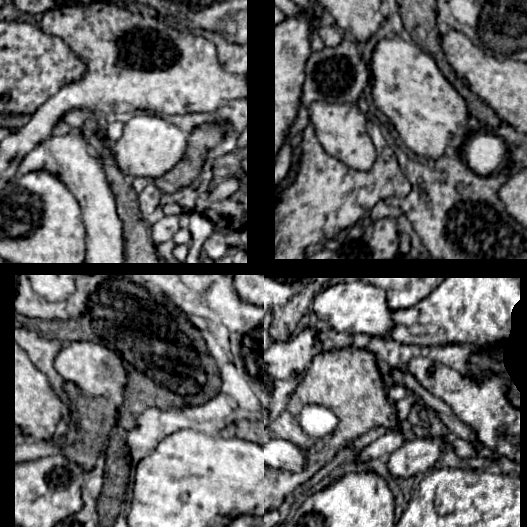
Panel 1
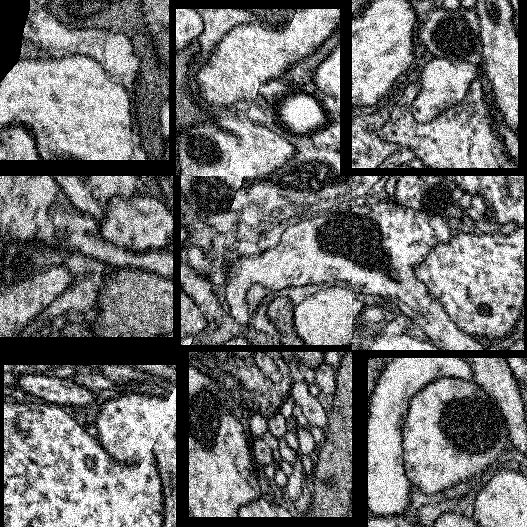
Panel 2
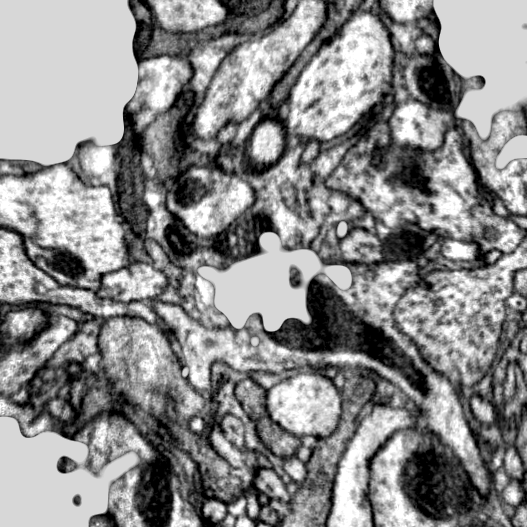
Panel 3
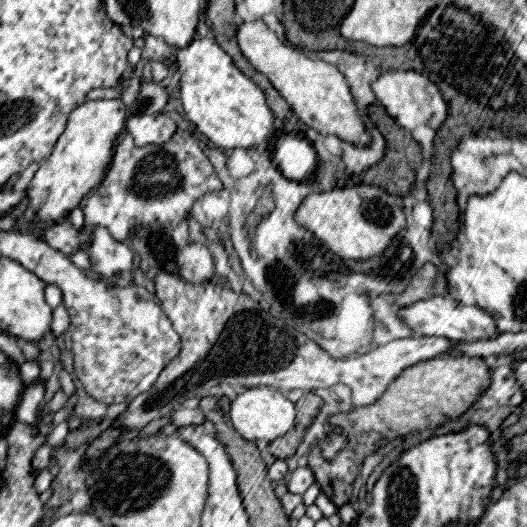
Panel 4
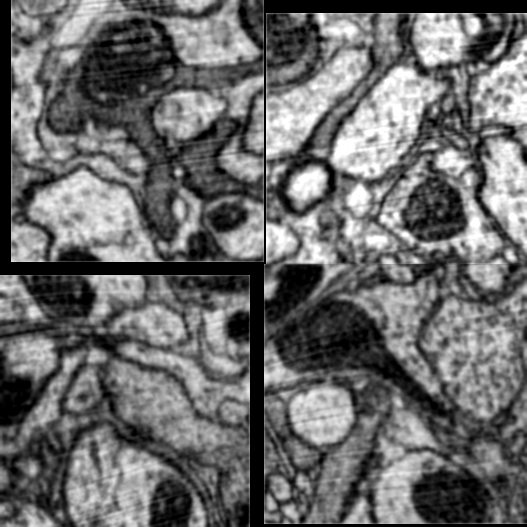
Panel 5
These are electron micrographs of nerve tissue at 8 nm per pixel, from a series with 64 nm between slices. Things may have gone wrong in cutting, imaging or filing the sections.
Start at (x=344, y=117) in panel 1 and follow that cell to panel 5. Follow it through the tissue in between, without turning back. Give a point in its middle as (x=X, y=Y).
(x=449, y=160)

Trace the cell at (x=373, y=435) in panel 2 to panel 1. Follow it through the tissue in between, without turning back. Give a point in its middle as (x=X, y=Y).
(x=67, y=157)

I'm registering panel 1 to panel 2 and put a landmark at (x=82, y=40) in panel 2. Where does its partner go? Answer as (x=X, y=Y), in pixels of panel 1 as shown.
(x=182, y=412)

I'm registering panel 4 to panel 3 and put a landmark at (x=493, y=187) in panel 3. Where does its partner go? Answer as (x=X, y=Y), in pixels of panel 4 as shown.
(x=86, y=182)

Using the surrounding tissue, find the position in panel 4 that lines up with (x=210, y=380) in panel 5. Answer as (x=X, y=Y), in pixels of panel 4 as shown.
(x=359, y=363)

